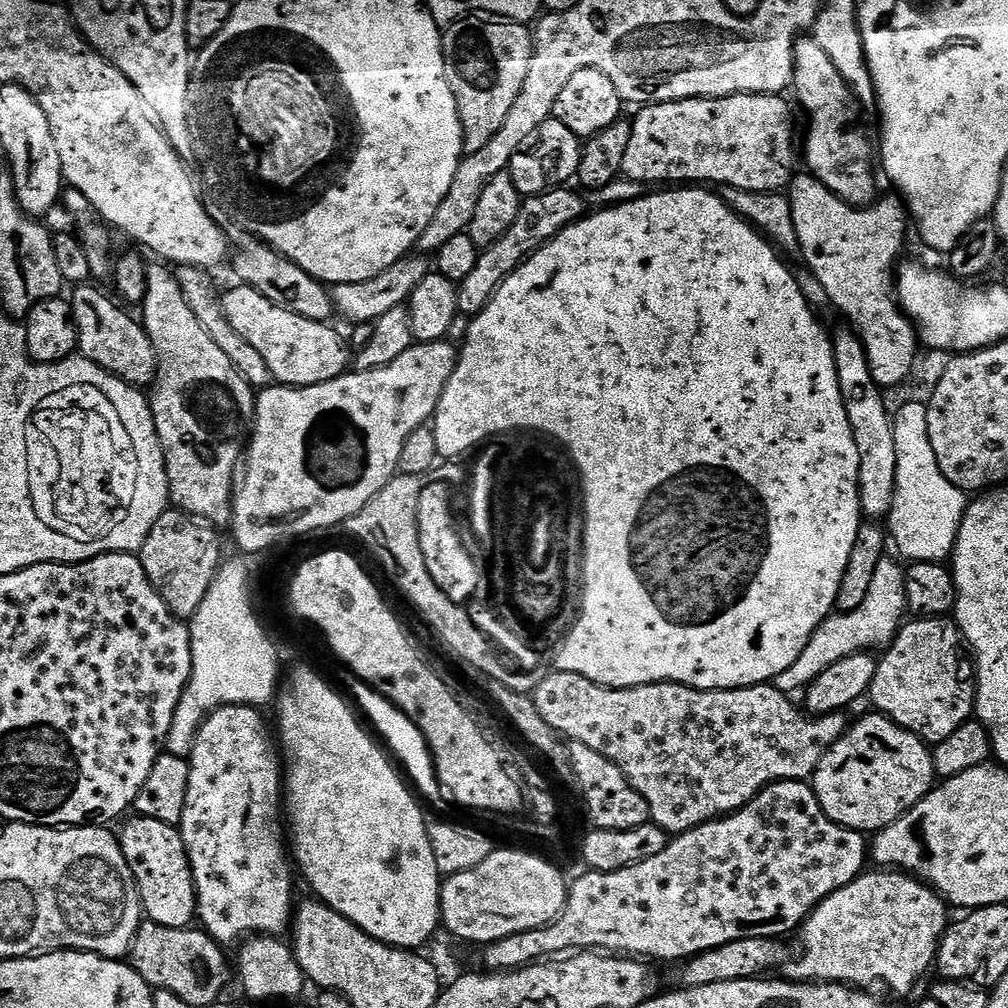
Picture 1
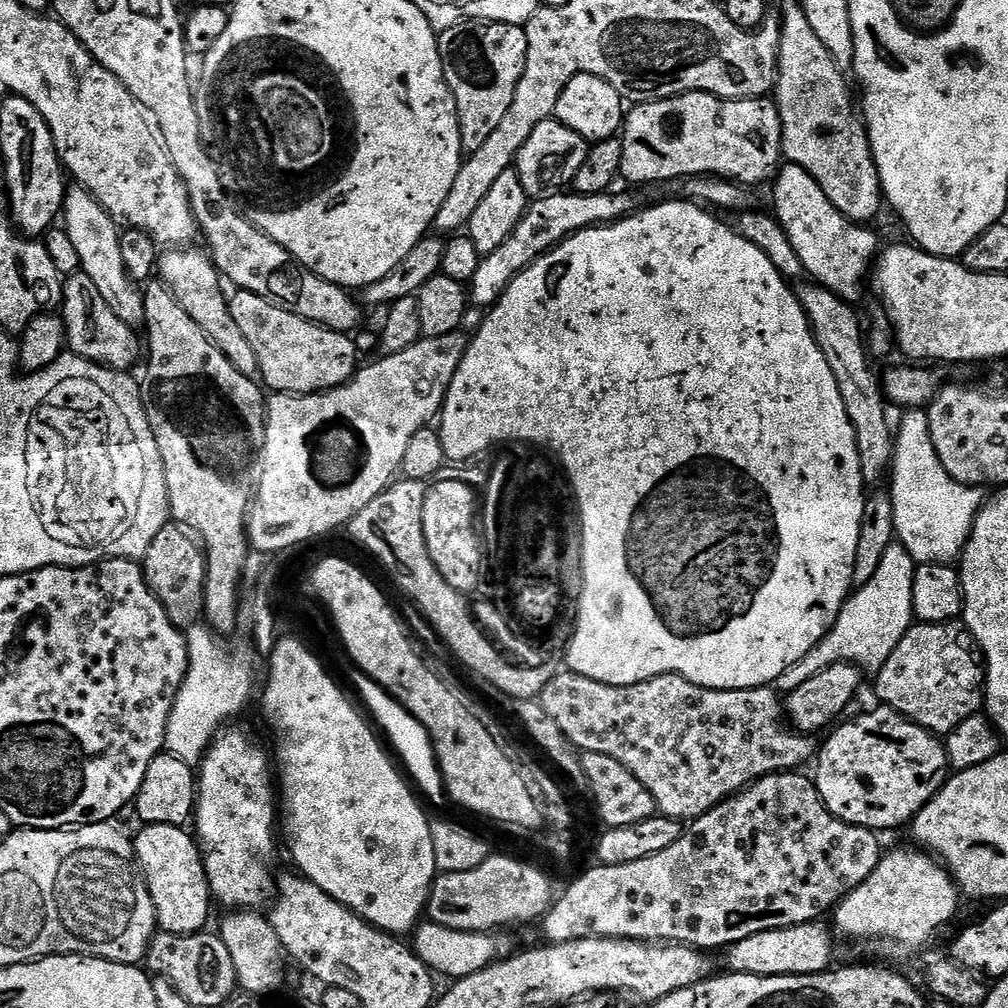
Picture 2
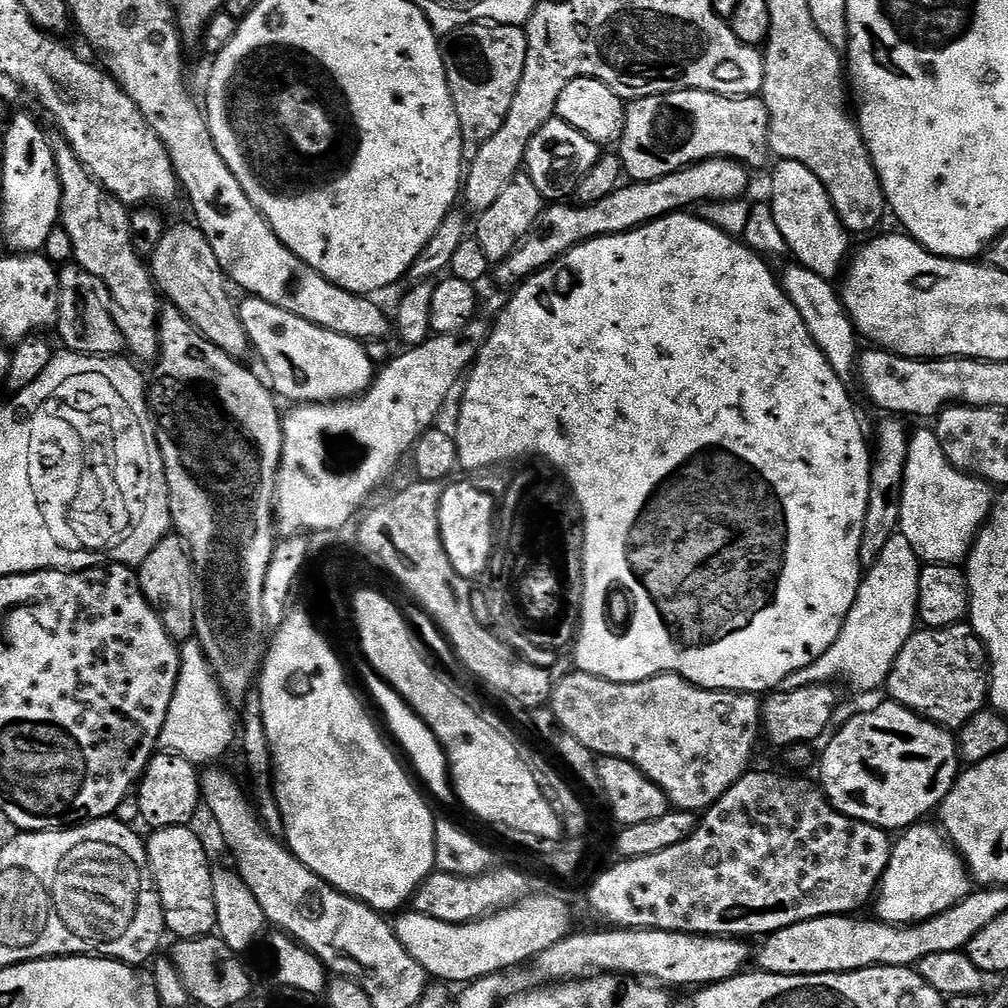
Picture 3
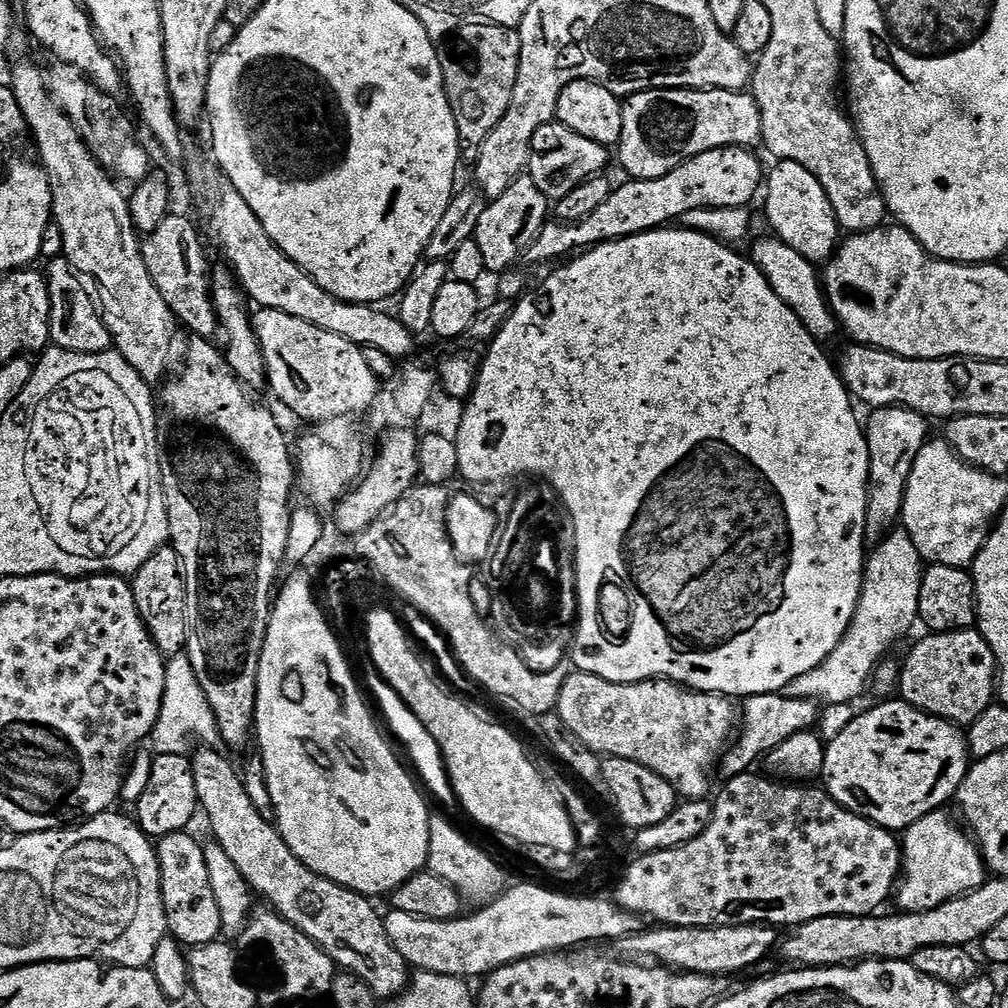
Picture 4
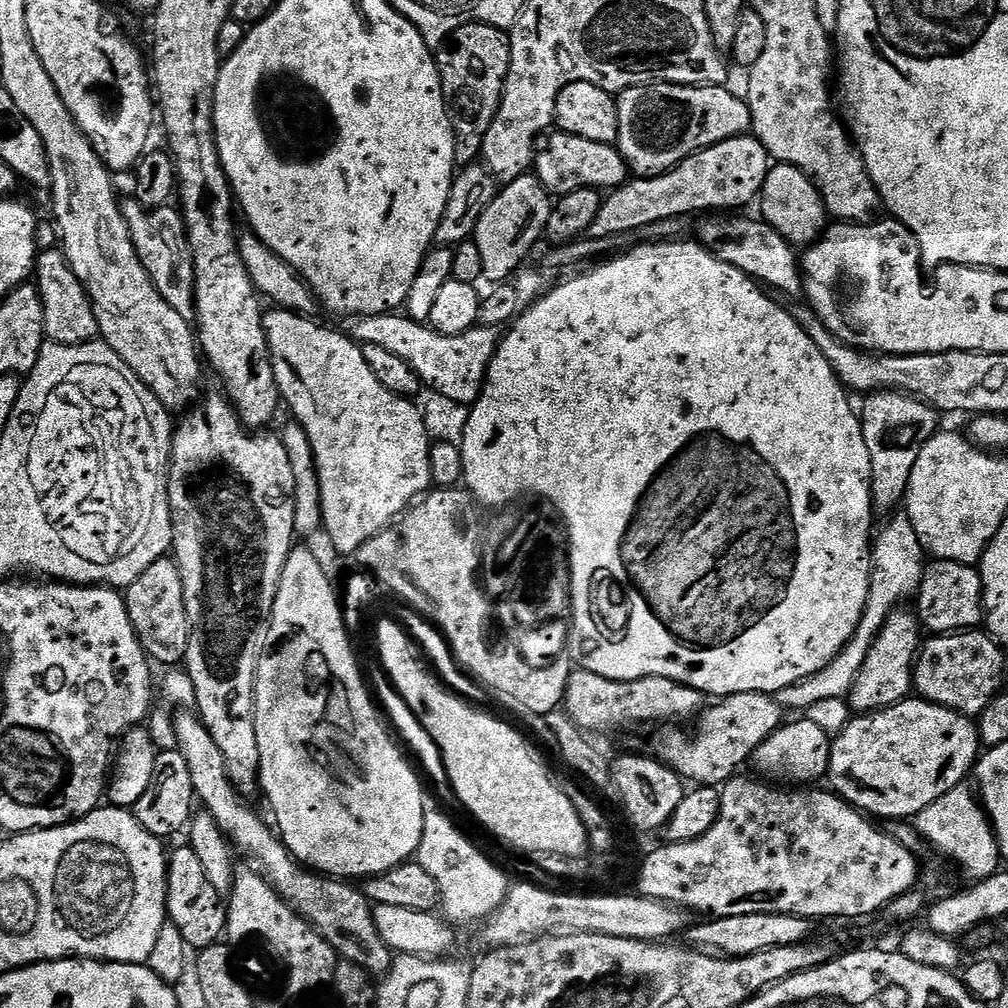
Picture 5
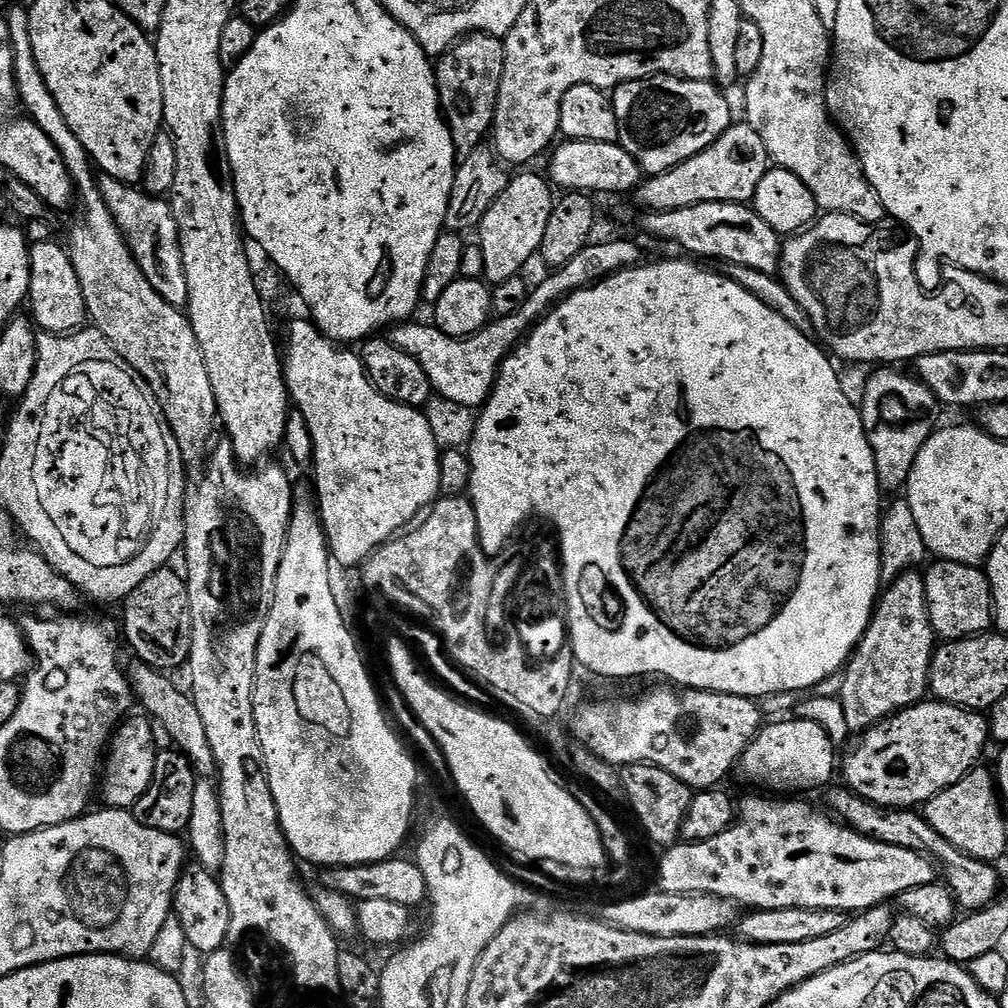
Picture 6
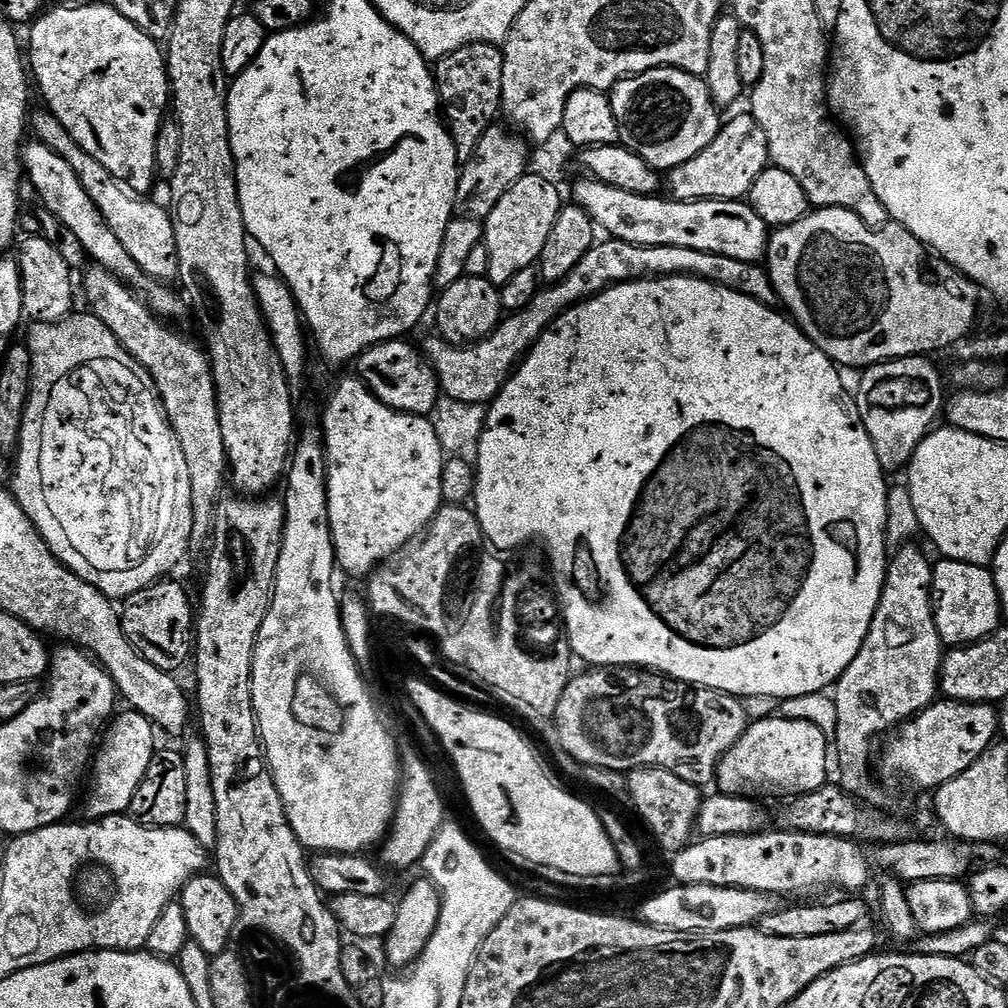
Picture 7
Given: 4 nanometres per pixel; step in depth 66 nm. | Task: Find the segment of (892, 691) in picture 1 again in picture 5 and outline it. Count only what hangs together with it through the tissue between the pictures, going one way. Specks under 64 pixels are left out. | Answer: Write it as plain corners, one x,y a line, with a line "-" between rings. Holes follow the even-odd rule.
965,630
951,634
936,634
923,641
912,669
912,683
914,692
921,700
928,700
943,708
953,708
964,716
979,717
986,710
986,706
1001,691
1004,684
1004,656
1005,649
1001,648
987,631

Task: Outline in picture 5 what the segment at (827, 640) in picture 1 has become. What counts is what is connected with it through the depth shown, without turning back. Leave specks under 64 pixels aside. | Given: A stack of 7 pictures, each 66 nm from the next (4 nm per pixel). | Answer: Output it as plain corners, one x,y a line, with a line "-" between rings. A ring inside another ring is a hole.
896,514
889,520
892,521
881,532
879,529
878,535
870,545
872,577
870,578
868,601
850,642
846,642
844,649
825,668
818,670
818,674
814,674
794,686
786,686
786,690
778,690
774,693
778,706
783,708
785,713
804,714
807,708
816,702
827,699
845,699
854,684
854,678
858,676
858,670
862,668
862,662
866,660
866,654
870,652
874,638
882,630
886,618
903,605
900,603
907,596
915,597
919,593
920,580
924,576
926,567
926,553
922,542
907,514

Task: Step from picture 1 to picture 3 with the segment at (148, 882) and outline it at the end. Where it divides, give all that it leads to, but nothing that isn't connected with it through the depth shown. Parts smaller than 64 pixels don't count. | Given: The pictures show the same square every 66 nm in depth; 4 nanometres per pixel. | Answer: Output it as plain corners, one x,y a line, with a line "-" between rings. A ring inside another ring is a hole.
179,824
178,826
170,826
169,828
157,828
151,833
152,837
147,837
146,847
148,849
148,870
152,874
152,882
156,885
156,893
160,895
162,902
162,910
164,911
164,927
169,933
173,932
173,937
182,940
193,940
199,936
211,936
216,932
216,911
214,910
214,882
212,881
212,873
214,865
208,861
208,848
200,841
200,836
195,832
195,827

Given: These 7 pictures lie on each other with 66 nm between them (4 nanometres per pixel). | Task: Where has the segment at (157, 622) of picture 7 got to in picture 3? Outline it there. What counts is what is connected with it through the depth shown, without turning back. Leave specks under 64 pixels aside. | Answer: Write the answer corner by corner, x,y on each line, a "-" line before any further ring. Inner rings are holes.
169,534
146,554
146,558
138,566
140,589
148,603
160,615
169,636
177,642
183,642
193,635
194,602
192,601
192,556
188,546
178,534

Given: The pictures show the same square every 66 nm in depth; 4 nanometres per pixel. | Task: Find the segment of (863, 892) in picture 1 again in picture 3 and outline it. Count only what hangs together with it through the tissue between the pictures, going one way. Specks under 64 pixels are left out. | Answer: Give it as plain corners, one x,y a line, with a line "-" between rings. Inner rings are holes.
921,822
903,829
895,837
888,869
874,896
875,915
885,924
921,924
932,916
958,906
974,891
972,873
935,823

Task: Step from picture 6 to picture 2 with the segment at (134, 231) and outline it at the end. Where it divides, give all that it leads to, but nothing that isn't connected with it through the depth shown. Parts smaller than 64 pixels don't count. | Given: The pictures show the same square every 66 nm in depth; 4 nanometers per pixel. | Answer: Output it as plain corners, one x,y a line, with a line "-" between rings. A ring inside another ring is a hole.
188,246
183,250
164,250
159,253
158,276
165,286
172,291
174,298
178,298
178,306
202,326
202,330
222,350
226,358
241,372
253,378
260,376
258,358
254,354
254,346
246,342
246,334
242,334
242,329
238,322
234,322
234,314
230,314
228,305
229,297
224,296
225,285
222,277
212,257
207,251
199,252
196,246

